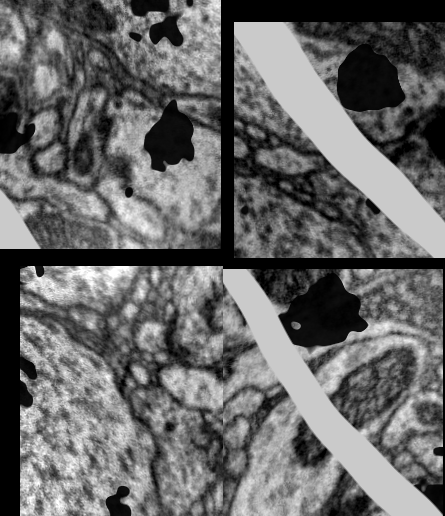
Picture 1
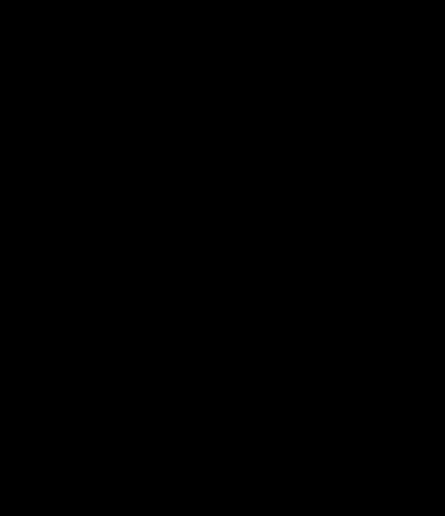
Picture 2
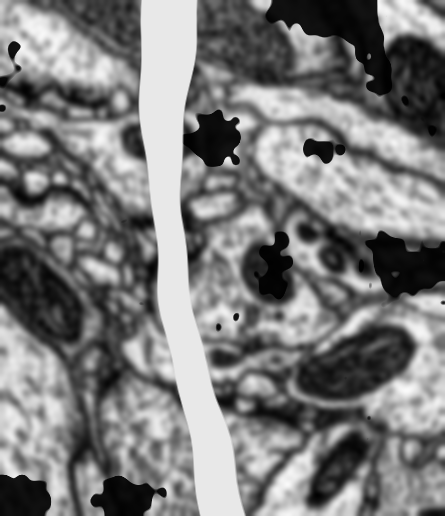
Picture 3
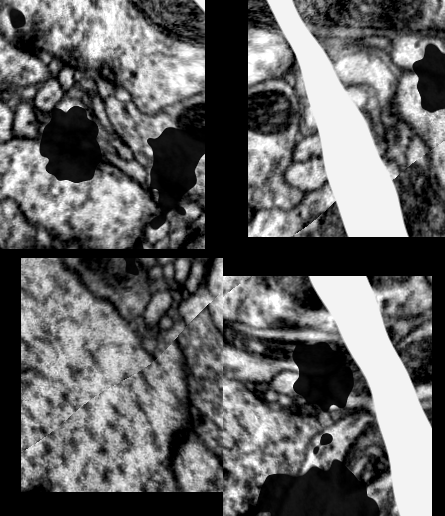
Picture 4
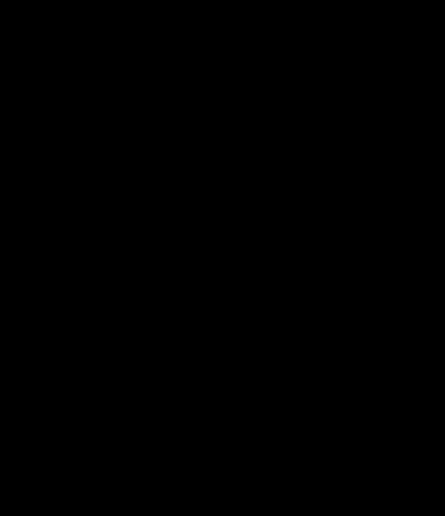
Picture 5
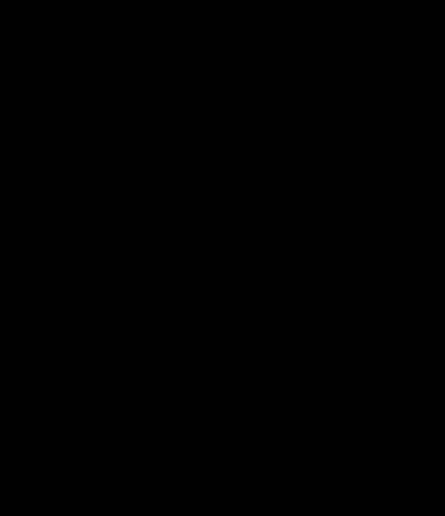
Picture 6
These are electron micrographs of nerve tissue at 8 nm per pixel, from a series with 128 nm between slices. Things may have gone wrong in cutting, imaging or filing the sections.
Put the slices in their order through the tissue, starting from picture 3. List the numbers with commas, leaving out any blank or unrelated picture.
3, 4, 1

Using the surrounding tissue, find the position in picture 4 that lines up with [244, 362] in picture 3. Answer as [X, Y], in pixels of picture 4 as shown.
[263, 351]

